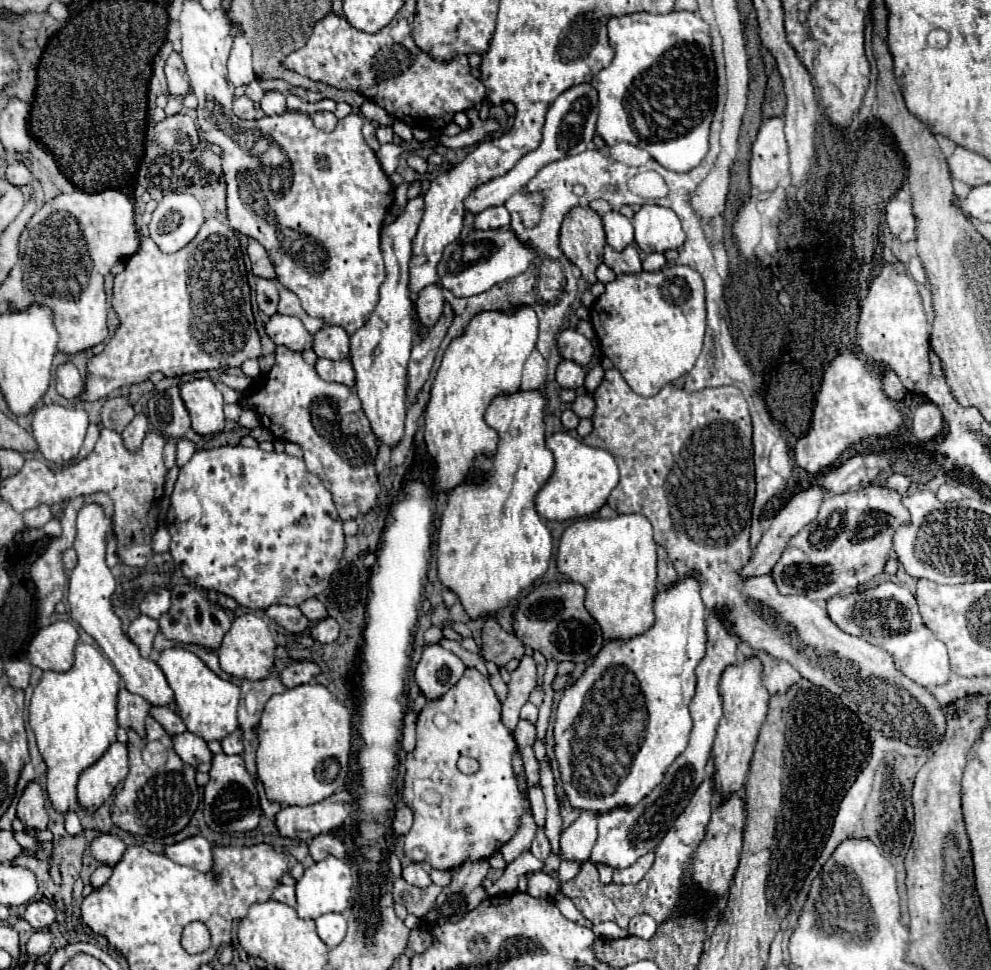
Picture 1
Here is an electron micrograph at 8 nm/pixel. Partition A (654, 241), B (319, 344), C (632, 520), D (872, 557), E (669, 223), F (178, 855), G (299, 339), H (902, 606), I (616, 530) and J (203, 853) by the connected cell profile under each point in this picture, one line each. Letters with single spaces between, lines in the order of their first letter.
A E
B
C I
D
F J
G
H

